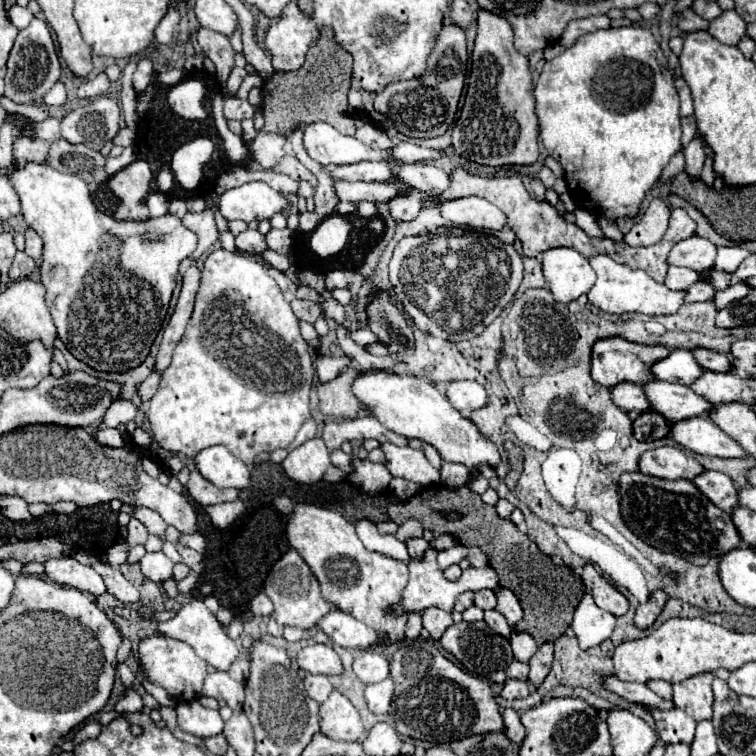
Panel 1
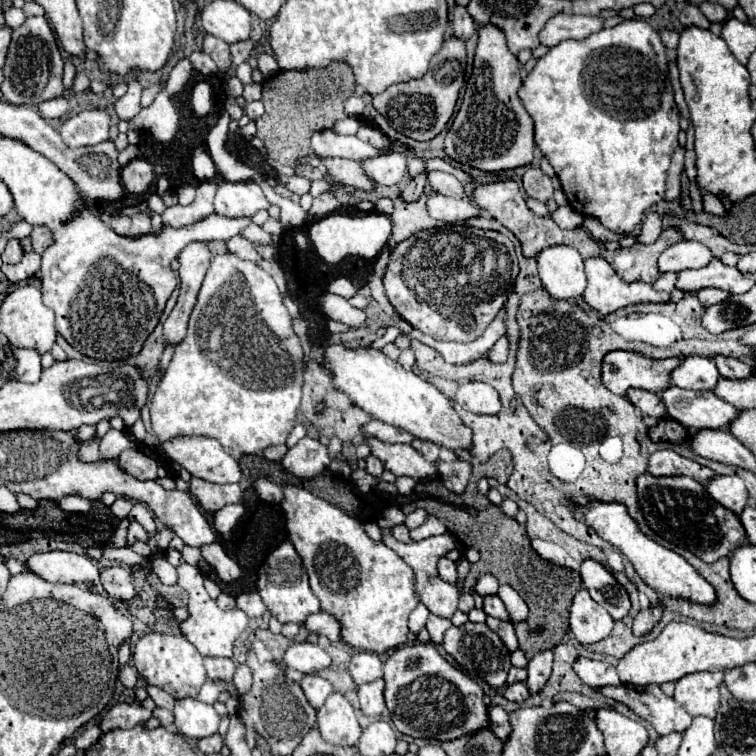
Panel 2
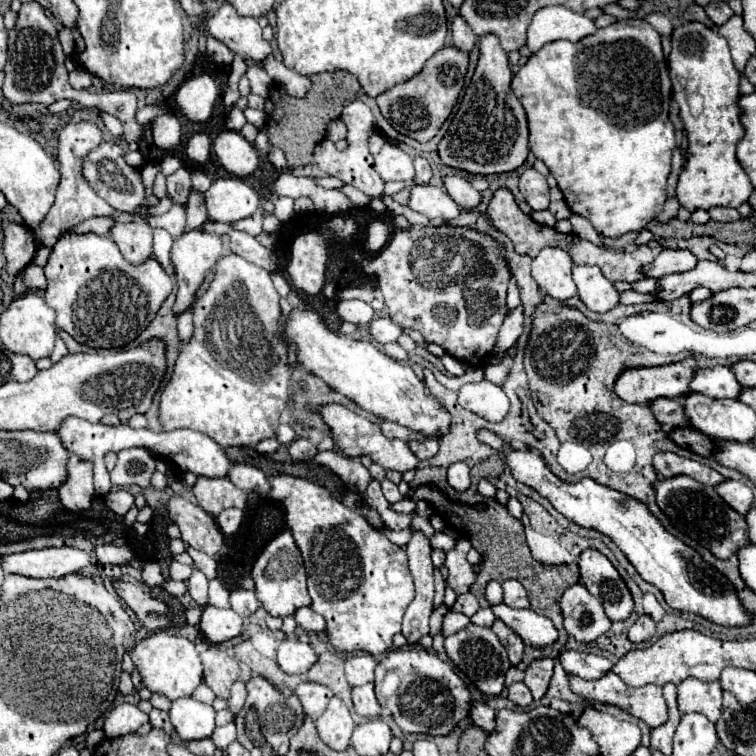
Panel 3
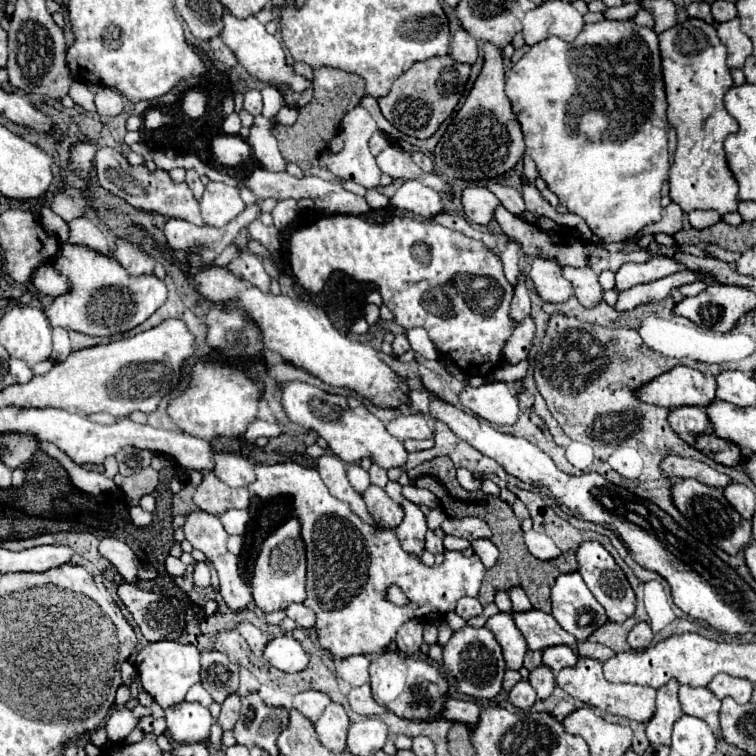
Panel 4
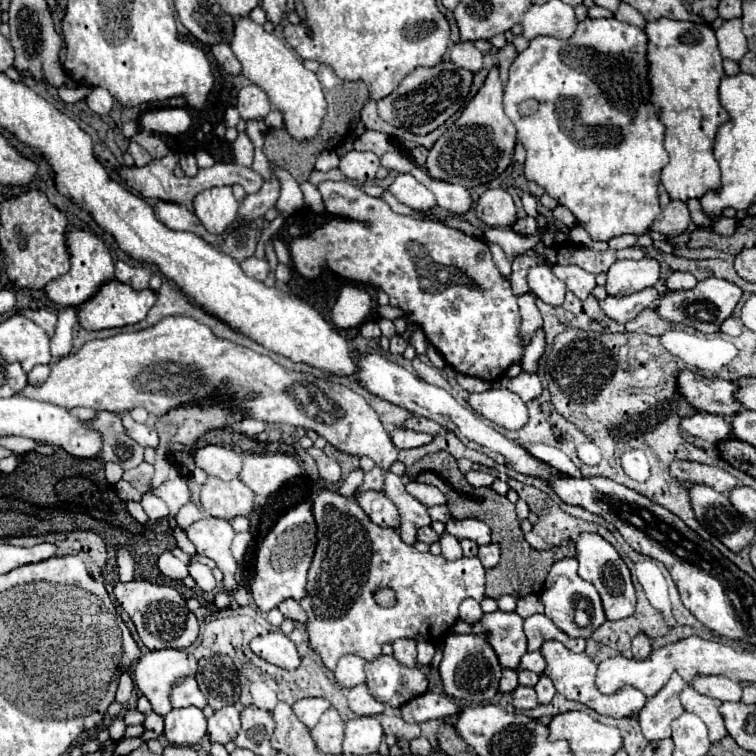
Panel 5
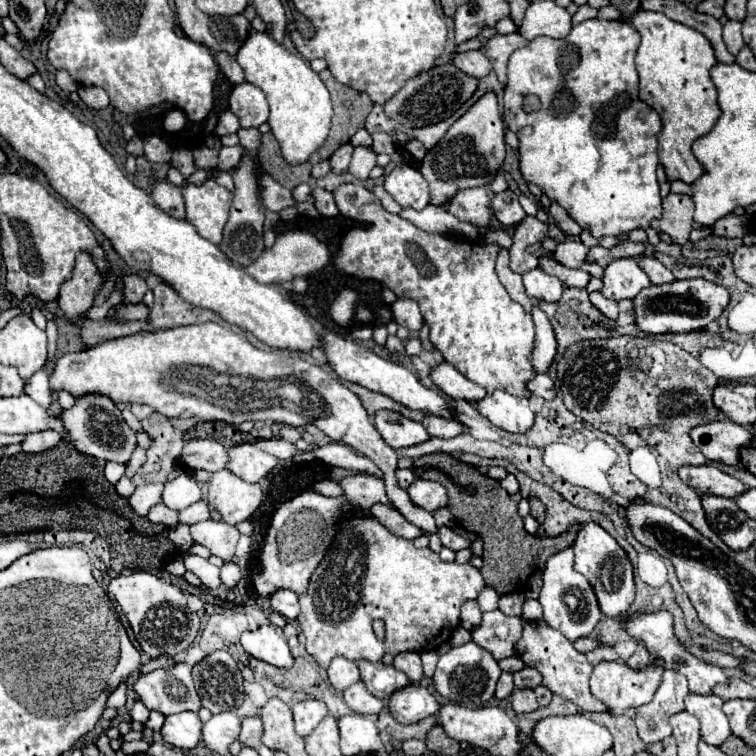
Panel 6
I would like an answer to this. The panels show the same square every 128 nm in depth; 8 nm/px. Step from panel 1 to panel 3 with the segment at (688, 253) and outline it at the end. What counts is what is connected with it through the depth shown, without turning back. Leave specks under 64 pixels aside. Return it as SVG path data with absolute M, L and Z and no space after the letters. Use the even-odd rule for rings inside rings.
M666 248L662 250L654 262L650 262L648 266L644 266L644 274L652 276L652 278L662 278L674 272L686 272L696 268L698 258L690 252L690 250L682 250L682 248Z

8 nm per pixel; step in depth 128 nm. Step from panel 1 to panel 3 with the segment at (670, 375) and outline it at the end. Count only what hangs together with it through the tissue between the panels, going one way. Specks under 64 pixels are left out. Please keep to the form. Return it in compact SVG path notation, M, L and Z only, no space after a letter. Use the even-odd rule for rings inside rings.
M712 366L712 368L698 368L690 382L692 392L700 392L712 398L738 398L740 384L734 378L728 366Z

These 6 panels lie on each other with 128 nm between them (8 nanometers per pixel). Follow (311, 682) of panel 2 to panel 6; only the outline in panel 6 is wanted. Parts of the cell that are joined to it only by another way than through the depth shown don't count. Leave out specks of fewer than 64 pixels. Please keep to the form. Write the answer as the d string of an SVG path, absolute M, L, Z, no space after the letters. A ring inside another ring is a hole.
M304 700L304 702L294 704L292 712L294 712L294 722L296 722L296 732L306 738L328 714L328 708L320 700Z

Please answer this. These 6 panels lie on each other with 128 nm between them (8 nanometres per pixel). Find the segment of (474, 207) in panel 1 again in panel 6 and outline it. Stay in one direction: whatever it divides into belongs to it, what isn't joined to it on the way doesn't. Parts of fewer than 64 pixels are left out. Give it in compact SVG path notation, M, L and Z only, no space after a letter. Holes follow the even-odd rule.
M404 166L404 168L394 168L384 182L384 188L388 190L388 194L402 206L410 206L414 210L422 210L424 206L428 206L430 202L430 190L428 190L428 182L424 180L424 176L412 168L412 166Z

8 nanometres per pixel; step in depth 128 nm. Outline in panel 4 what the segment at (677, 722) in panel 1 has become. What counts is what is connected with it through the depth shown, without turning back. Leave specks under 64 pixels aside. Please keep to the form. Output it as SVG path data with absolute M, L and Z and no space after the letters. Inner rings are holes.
M582 658L574 668L562 668L556 674L556 682L572 698L584 704L596 706L614 716L622 716L622 718L636 720L636 722L648 722L656 712L656 690L654 688L638 686L638 684L612 684L604 678L602 664L592 658Z

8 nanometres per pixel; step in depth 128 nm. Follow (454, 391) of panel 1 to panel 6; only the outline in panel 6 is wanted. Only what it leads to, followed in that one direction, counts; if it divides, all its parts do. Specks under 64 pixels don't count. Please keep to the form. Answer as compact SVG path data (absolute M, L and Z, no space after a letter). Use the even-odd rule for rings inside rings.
M496 390L476 402L476 410L486 416L494 426L506 432L526 432L534 424L534 412L528 398L512 396L506 390Z

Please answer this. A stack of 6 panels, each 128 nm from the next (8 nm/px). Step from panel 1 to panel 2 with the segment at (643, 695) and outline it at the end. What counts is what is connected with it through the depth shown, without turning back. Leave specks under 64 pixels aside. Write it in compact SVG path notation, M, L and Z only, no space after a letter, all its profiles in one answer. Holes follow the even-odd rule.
M582 658L576 660L574 664L576 674L580 676L580 680L584 684L588 684L590 688L604 688L604 686L622 686L616 668L608 662L598 662L598 660L588 660Z

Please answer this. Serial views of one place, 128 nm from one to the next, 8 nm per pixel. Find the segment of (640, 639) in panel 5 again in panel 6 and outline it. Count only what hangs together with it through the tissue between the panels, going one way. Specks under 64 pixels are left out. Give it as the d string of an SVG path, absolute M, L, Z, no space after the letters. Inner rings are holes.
M638 644L636 652L632 654L632 658L626 664L630 668L644 668L644 666L648 666L650 664L650 652L648 652L648 648L644 644Z

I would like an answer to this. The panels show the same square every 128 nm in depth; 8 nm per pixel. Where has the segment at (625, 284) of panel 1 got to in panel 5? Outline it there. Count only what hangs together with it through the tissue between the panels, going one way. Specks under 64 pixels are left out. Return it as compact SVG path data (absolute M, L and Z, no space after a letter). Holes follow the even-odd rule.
M552 266L552 272L568 286L568 290L572 290L580 300L586 300L592 290L596 288L596 276L590 272L584 272L578 266Z

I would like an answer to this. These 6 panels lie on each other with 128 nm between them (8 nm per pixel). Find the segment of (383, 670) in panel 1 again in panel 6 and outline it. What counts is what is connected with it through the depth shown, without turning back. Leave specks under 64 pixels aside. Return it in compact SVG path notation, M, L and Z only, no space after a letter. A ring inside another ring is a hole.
M336 656L328 668L328 680L336 690L346 690L348 686L360 680L360 670L356 662L344 656Z

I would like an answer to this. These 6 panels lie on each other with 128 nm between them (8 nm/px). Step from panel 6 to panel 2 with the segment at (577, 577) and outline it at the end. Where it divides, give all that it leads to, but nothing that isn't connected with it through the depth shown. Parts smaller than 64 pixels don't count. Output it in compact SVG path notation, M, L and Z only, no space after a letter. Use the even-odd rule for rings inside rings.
M580 590L574 596L570 608L570 630L574 638L580 644L588 646L604 640L612 632L612 628L612 616L600 604L596 604L586 590Z

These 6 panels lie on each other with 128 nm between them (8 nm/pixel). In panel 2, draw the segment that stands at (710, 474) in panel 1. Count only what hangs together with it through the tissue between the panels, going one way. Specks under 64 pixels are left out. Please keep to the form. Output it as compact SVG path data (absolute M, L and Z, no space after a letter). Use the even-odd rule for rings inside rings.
M716 474L714 478L708 480L706 490L718 504L732 510L734 514L740 514L742 508L748 504L746 486L742 478L738 476L718 476Z

